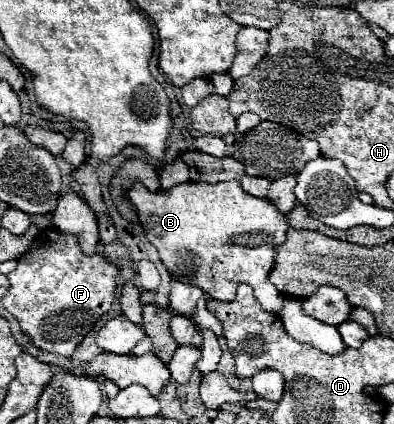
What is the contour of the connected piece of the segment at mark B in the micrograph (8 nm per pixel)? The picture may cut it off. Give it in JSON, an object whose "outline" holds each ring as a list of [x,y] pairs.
{"outline":[[[238,180],[228,182],[184,182],[176,184],[168,190],[150,192],[142,182],[134,182],[128,190],[128,198],[136,206],[140,226],[148,238],[148,242],[158,250],[162,264],[166,270],[184,284],[194,284],[202,288],[210,298],[232,302],[236,296],[236,286],[246,282],[254,288],[254,295],[268,312],[278,314],[282,310],[282,294],[276,290],[272,282],[268,282],[268,274],[274,268],[276,246],[284,244],[286,230],[290,228],[286,214],[282,214],[272,202],[266,198],[254,198],[244,192]]]}

